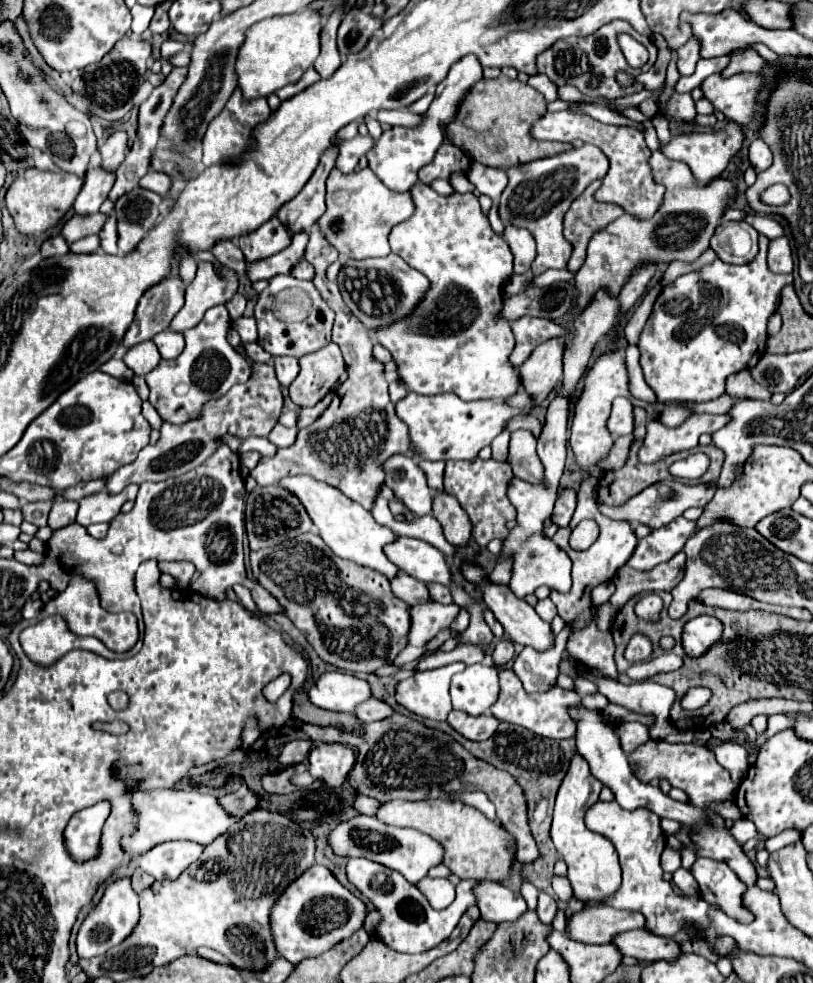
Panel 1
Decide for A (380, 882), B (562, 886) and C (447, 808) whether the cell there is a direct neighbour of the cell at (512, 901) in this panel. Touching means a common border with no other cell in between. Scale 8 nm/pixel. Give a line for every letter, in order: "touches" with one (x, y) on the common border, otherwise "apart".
A: touches (474, 891)
B: apart
C: touches (489, 879)

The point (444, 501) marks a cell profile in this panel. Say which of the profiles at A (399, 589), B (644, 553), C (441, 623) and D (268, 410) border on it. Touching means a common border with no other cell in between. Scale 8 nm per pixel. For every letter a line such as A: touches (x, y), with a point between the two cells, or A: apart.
A: apart
B: apart
C: apart
D: apart

